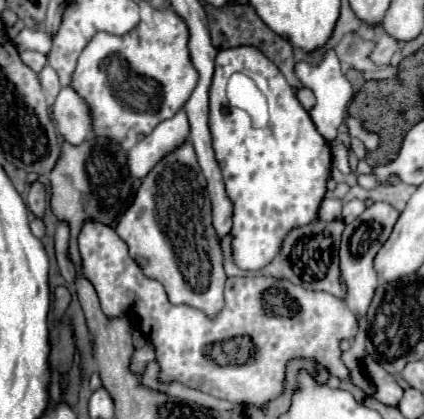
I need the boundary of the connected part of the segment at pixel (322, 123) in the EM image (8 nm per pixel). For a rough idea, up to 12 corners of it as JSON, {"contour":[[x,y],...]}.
{"contour":[[335,51],[321,65],[295,65],[315,93],[309,111],[327,141],[337,137],[353,99]]}

